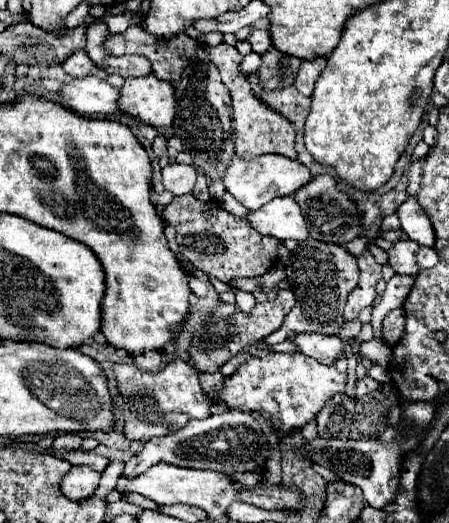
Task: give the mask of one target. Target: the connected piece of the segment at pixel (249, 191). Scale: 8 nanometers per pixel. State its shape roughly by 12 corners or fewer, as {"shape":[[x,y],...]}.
{"shape":[[280,154],[232,158],[224,188],[248,210],[292,196],[312,174]]}

